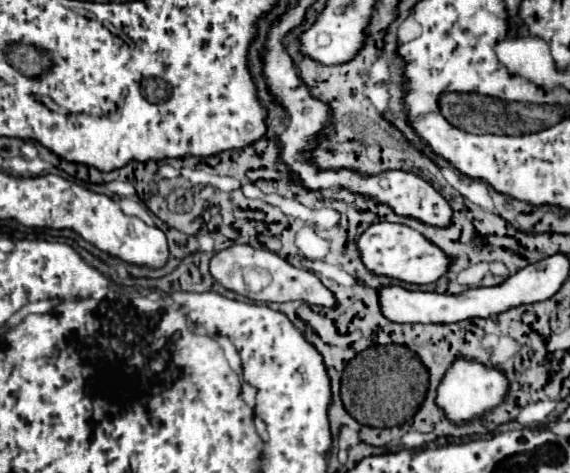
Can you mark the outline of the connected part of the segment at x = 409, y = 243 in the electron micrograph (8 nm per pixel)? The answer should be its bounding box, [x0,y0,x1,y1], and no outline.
[357,223,451,285]

